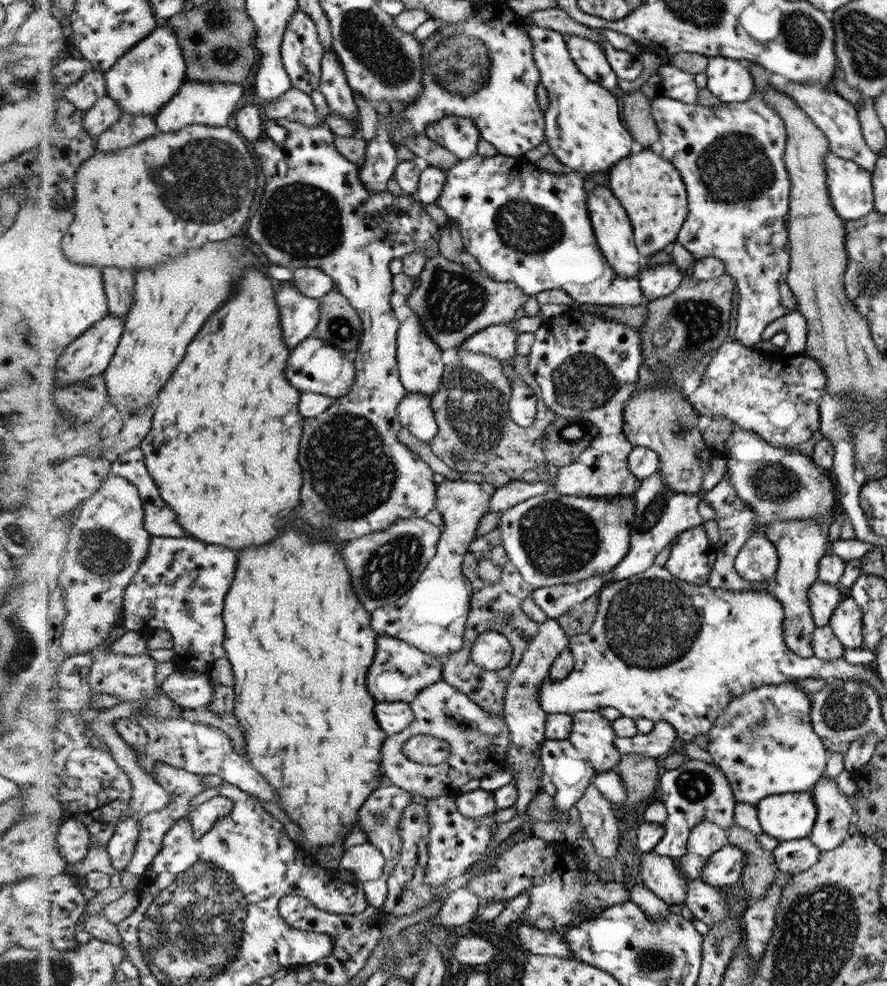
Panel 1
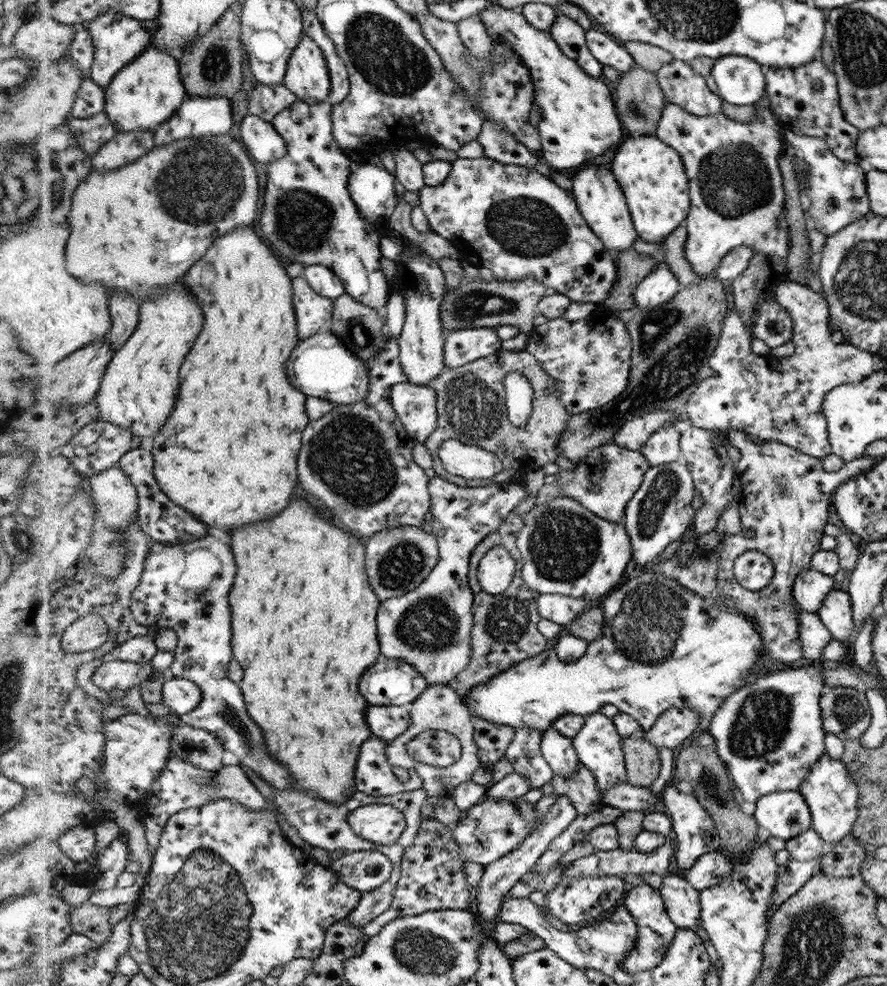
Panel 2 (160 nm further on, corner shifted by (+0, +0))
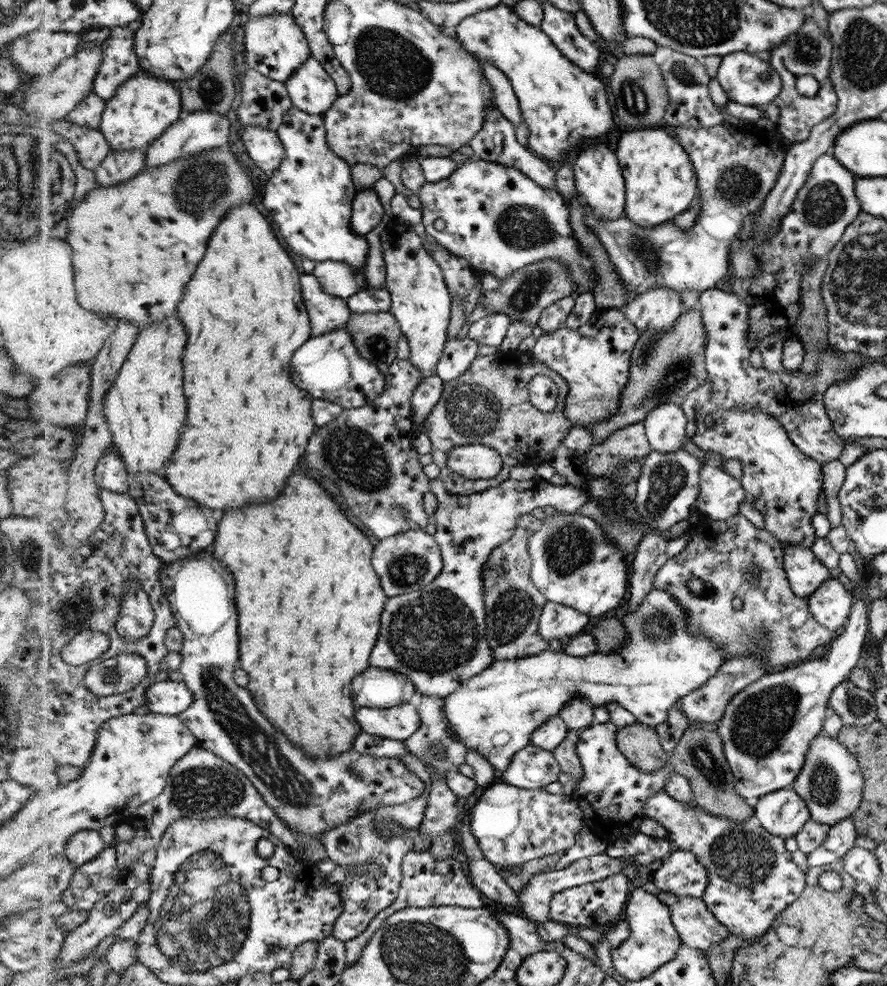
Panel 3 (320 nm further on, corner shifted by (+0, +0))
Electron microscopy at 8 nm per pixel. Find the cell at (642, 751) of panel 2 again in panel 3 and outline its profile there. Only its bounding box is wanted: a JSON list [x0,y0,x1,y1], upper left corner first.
[615,722,668,774]

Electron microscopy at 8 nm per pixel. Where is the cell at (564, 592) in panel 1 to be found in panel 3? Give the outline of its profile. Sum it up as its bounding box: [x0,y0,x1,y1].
[539,601,590,644]

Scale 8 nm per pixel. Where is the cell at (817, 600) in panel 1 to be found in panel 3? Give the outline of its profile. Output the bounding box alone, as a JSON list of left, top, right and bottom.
[783,545,830,600]

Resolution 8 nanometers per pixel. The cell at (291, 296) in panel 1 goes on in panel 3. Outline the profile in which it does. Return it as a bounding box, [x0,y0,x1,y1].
[300,273,352,337]

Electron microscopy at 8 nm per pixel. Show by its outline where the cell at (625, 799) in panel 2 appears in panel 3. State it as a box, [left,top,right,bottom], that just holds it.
[644,791,807,946]

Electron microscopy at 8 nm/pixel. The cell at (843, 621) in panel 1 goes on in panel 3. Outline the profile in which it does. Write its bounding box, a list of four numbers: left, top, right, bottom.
[807,577,853,631]

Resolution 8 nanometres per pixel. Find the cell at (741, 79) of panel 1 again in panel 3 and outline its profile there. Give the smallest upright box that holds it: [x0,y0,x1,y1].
[715,52,783,108]

